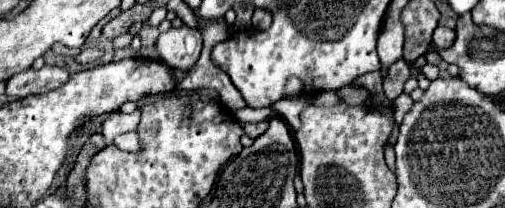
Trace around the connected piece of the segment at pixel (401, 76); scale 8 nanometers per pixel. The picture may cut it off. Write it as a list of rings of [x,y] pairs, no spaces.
[[[403,58],[392,64],[392,68],[388,68],[388,76],[384,78],[384,92],[388,100],[394,100],[402,92],[404,82],[410,78],[410,70],[412,68],[404,62]]]

